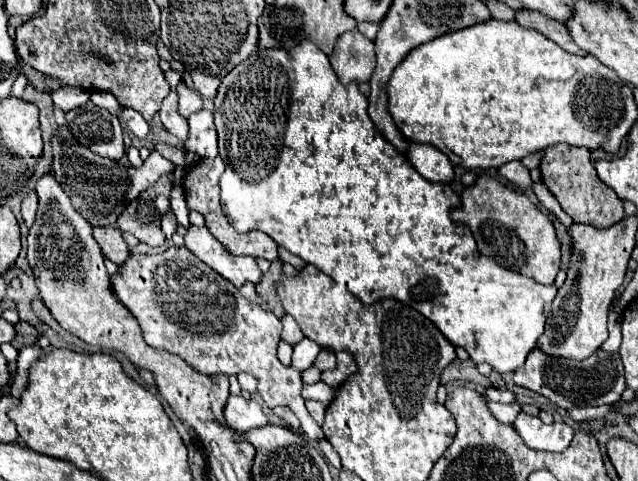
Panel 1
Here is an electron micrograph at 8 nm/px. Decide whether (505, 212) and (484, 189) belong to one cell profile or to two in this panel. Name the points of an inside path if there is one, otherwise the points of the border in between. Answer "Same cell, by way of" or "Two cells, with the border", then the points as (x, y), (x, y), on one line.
Same cell, by way of (491, 201)

